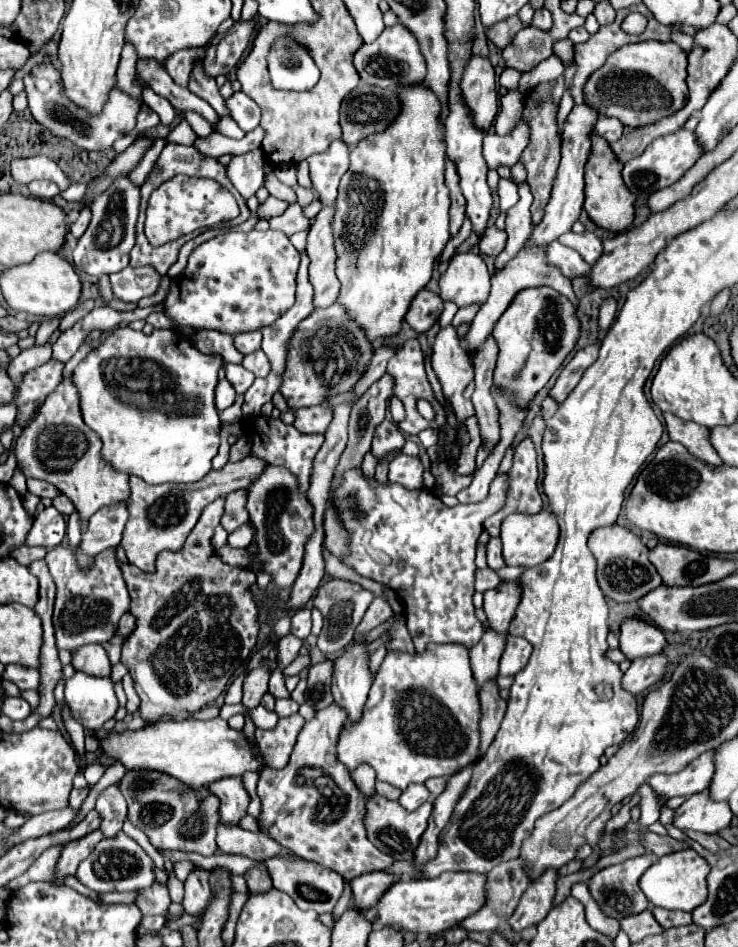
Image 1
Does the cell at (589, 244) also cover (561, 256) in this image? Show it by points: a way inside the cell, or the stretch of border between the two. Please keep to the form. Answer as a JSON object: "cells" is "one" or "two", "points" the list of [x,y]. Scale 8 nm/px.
{"cells":"two","points":[[559,240],[561,245],[577,251],[581,255],[582,260],[585,260],[586,264],[592,266]]}

